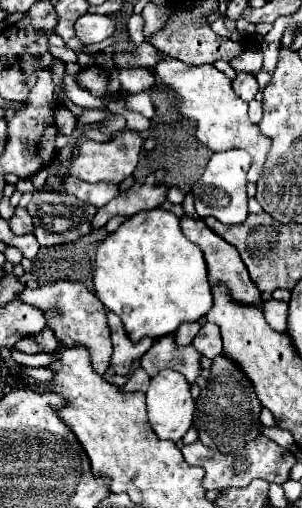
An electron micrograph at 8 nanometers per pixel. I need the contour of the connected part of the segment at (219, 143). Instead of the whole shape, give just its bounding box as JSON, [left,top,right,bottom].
[152,54,270,182]

